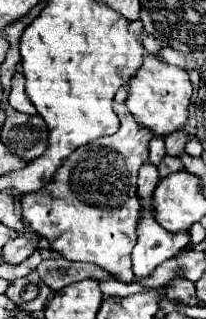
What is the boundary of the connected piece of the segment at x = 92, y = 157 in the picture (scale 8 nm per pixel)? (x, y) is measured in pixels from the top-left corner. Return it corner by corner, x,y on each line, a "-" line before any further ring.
120,103
118,107
118,119
120,129
110,137
100,137
92,141
90,145
76,149
76,173
72,179
72,173
68,173
68,179
54,175
40,191
24,195
20,199
20,213
22,219
30,223
32,231
46,237
54,251
58,251
68,261
88,261
96,263
102,269
106,269
110,275
114,275
118,281
130,283
134,281
132,273
132,261
130,251
136,245
136,219
140,211
140,201
136,195
136,179
140,165
148,159
148,141
152,135
140,127
140,123
134,121
134,115

